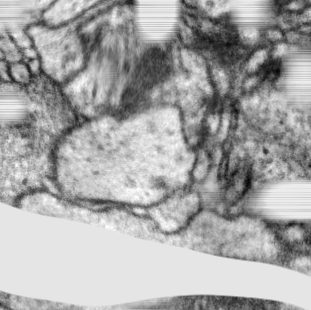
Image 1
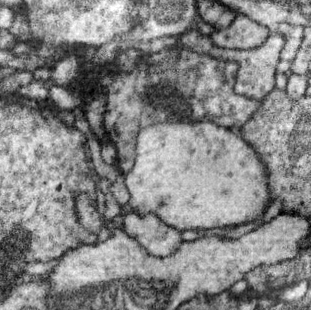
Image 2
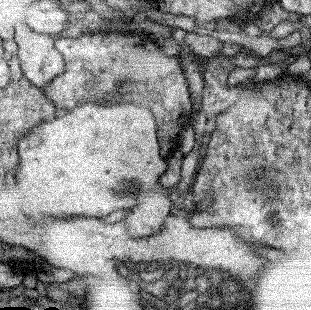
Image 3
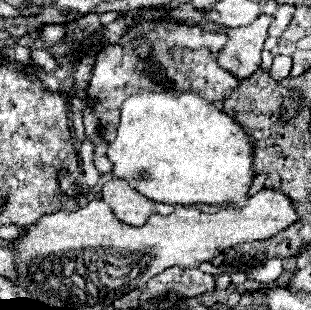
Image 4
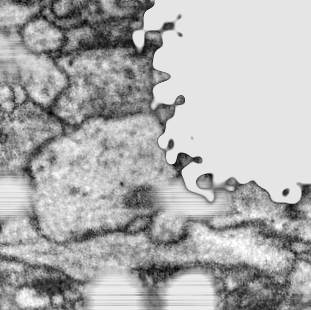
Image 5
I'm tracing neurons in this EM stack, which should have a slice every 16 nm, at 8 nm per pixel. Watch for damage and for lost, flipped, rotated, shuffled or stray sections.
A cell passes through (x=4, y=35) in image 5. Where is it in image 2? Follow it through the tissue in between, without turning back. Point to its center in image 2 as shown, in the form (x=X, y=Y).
(x=293, y=34)

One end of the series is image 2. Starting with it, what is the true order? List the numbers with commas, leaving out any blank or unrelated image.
2, 1, 4, 3, 5

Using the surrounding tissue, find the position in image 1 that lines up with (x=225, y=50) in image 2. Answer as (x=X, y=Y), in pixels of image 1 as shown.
(x=95, y=7)

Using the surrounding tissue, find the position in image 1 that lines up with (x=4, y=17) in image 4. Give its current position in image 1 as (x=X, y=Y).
(x=299, y=11)

